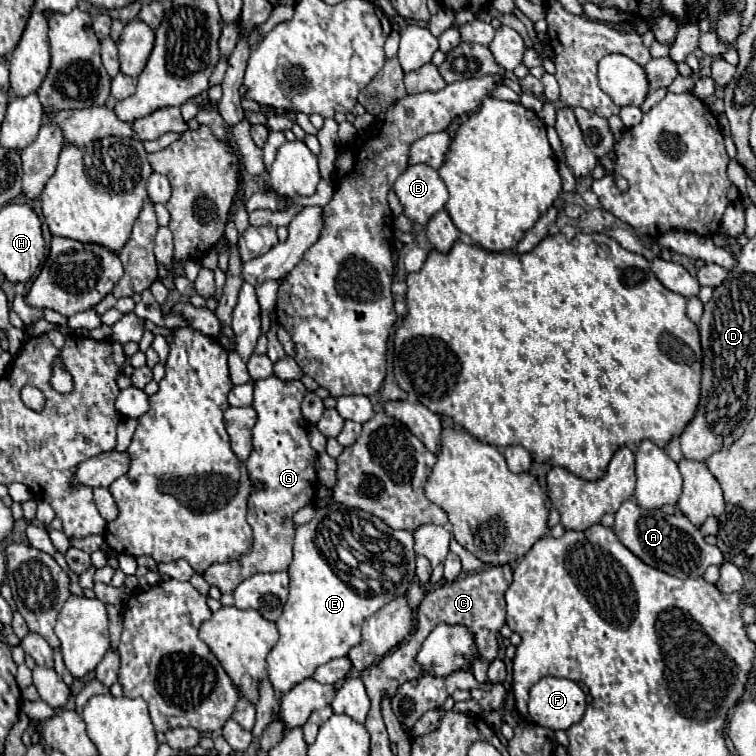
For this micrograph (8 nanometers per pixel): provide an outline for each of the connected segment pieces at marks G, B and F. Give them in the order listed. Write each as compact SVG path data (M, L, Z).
M270 376L254 382L252 408L256 410L258 420L252 430L252 454L246 460L246 468L252 484L262 484L264 488L252 488L248 498L248 524L254 530L254 546L250 554L228 564L212 564L202 572L202 578L222 594L232 594L240 582L258 572L280 572L292 562L292 516L300 508L316 502L316 490L320 484L314 468L318 454L310 446L308 422L300 412L304 394L306 388L300 380L280 380Z
M426 164L406 168L394 182L394 192L404 206L404 214L420 226L426 226L448 202L446 184L440 180L438 172Z
M546 676L530 688L528 714L532 722L552 728L568 730L580 722L586 708L586 694L582 688L566 678Z

